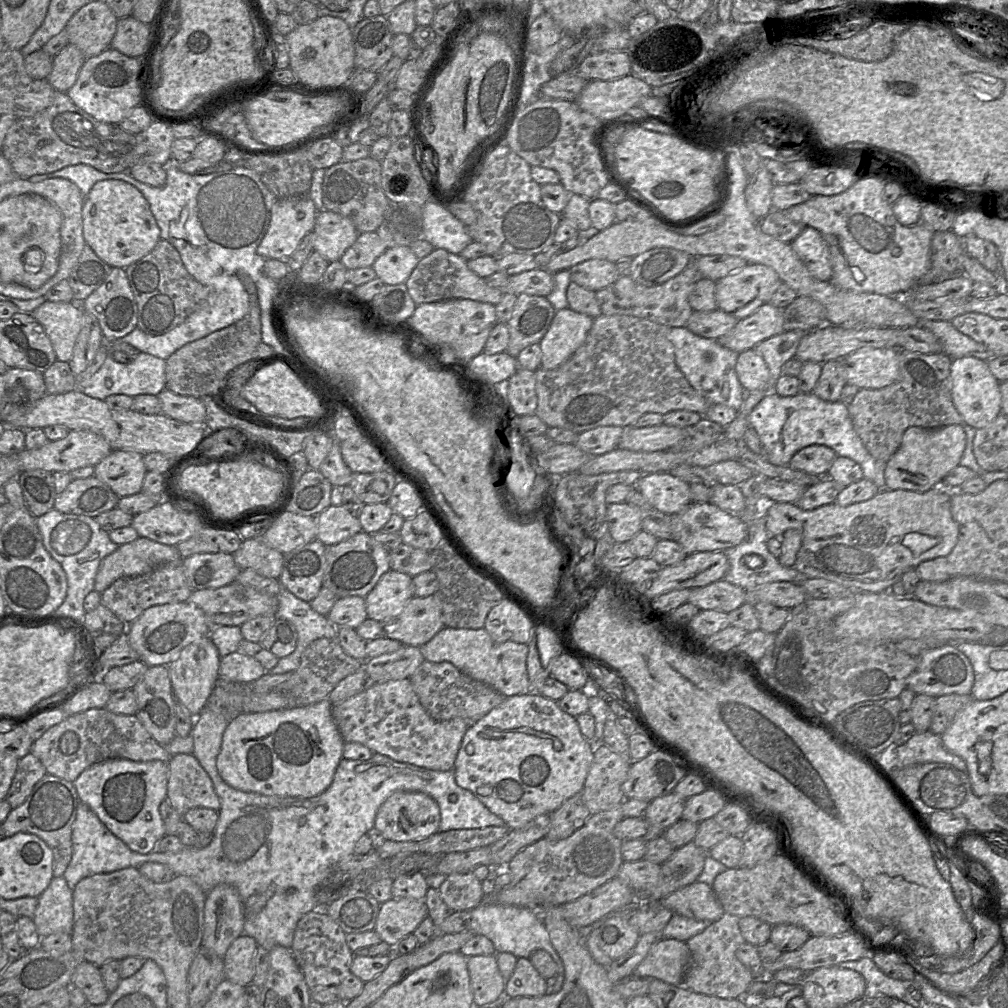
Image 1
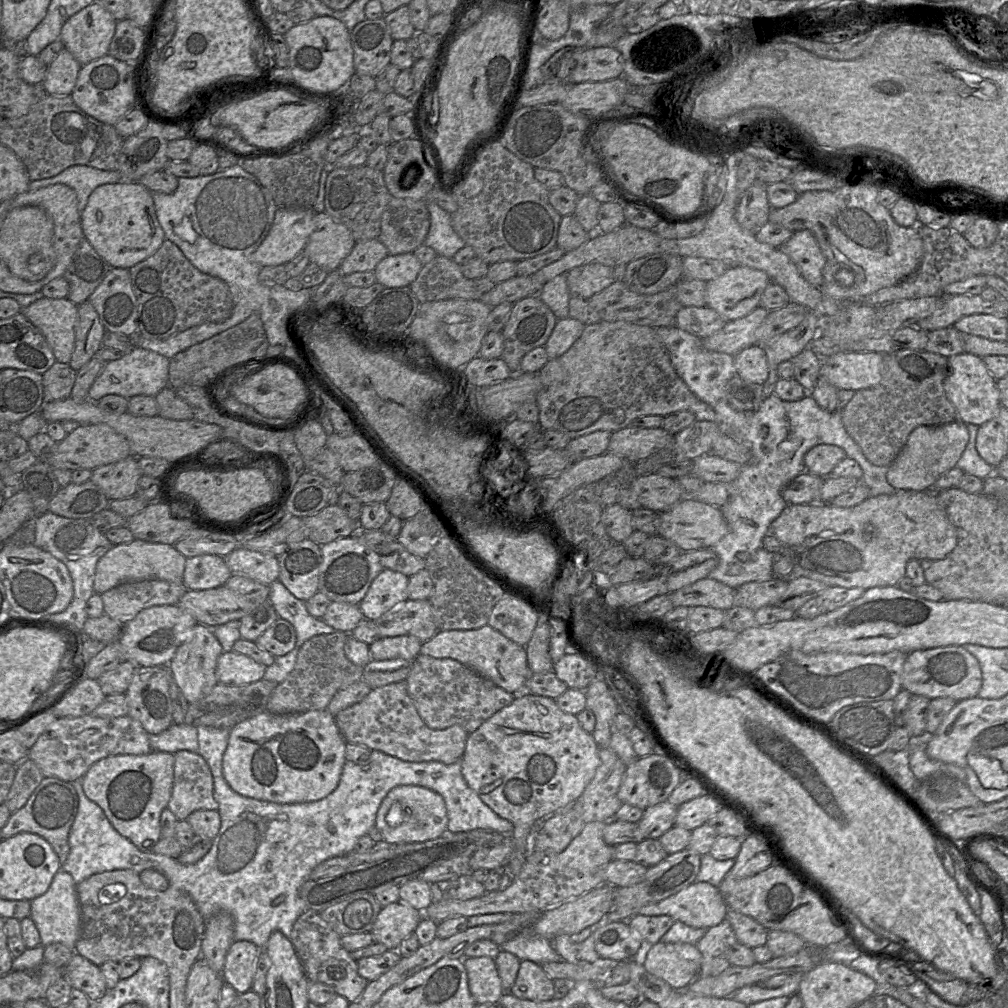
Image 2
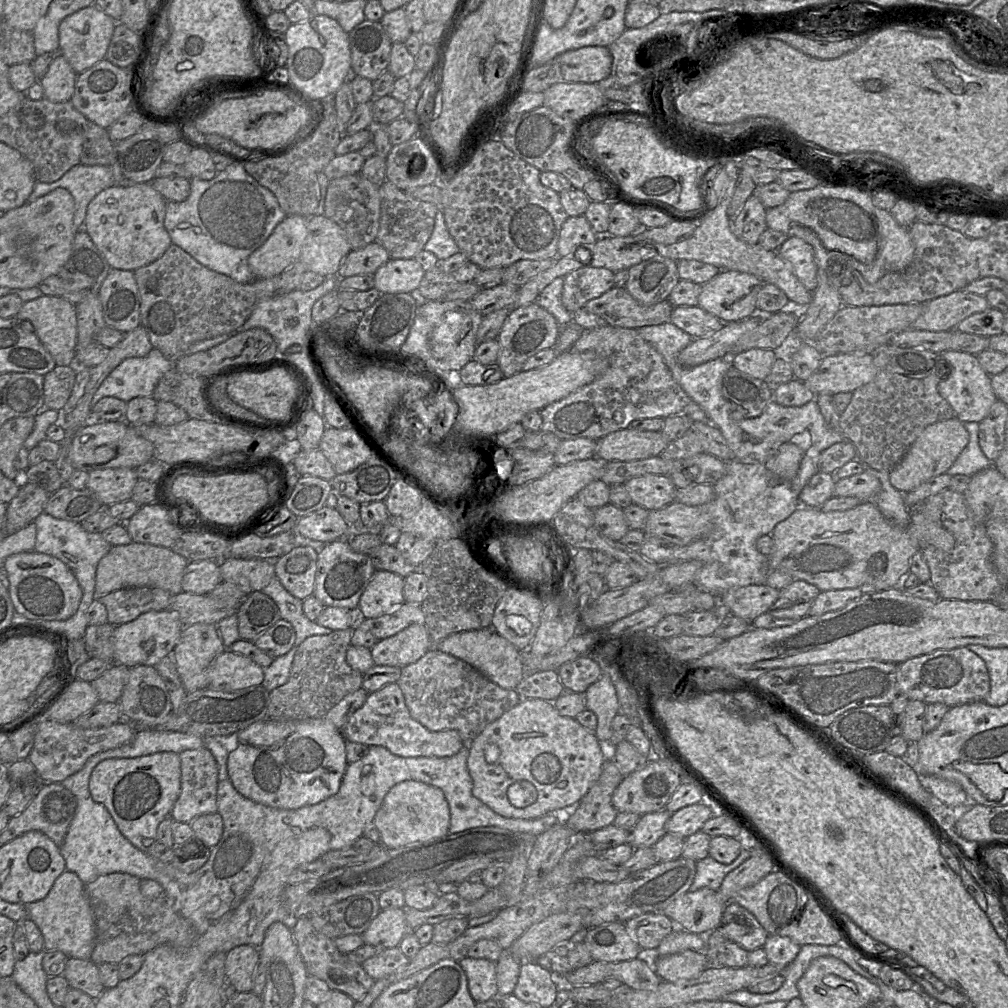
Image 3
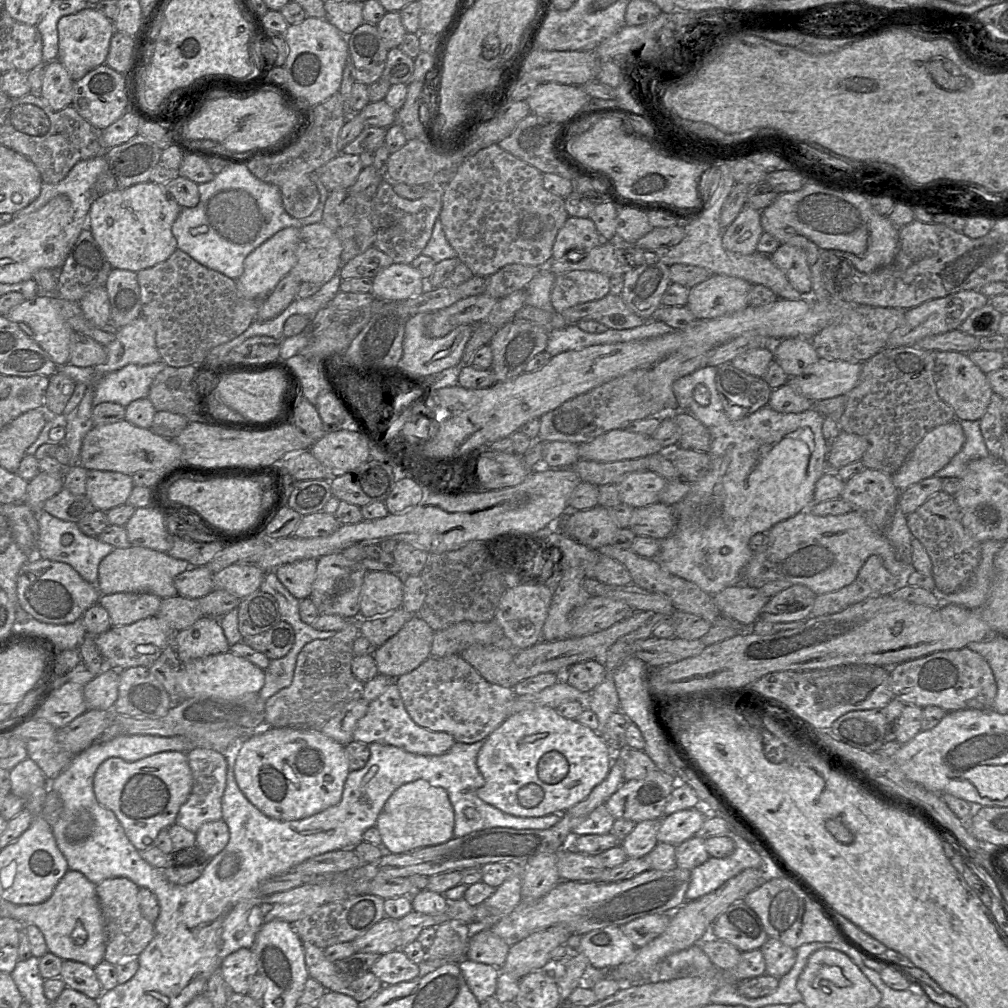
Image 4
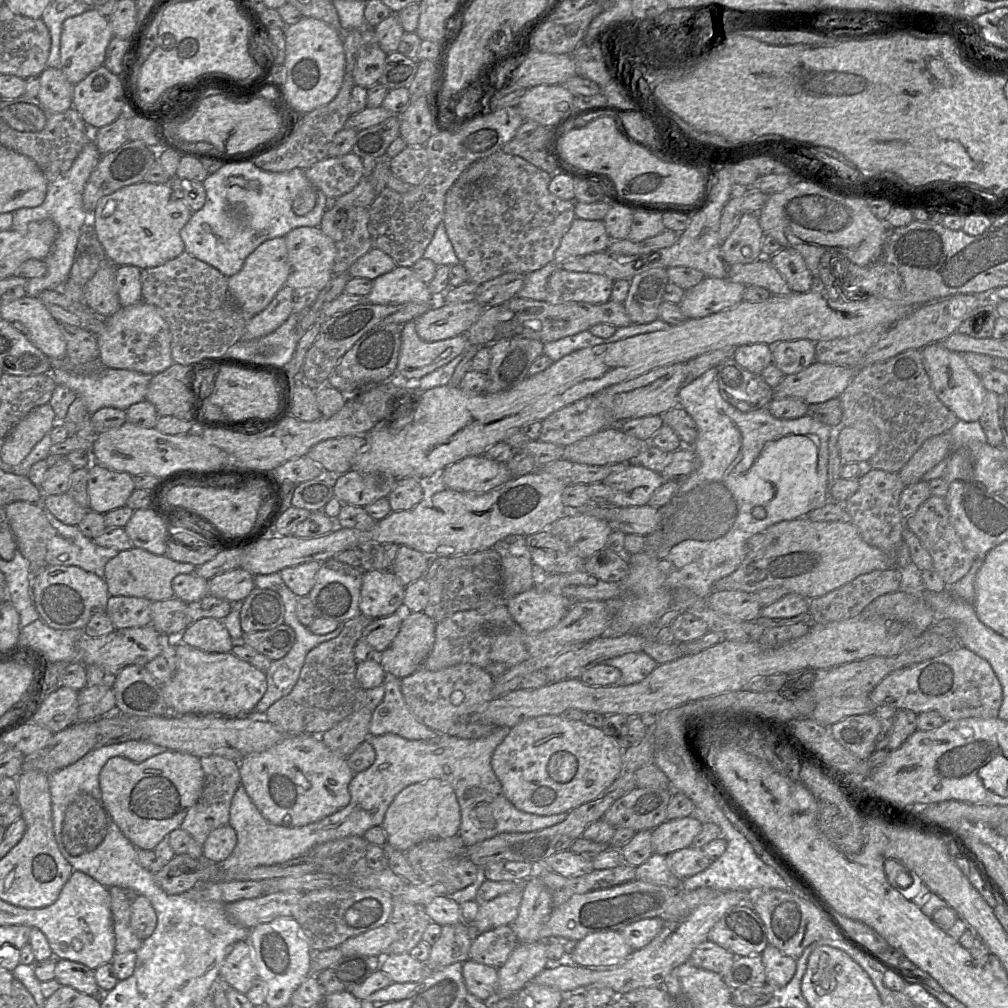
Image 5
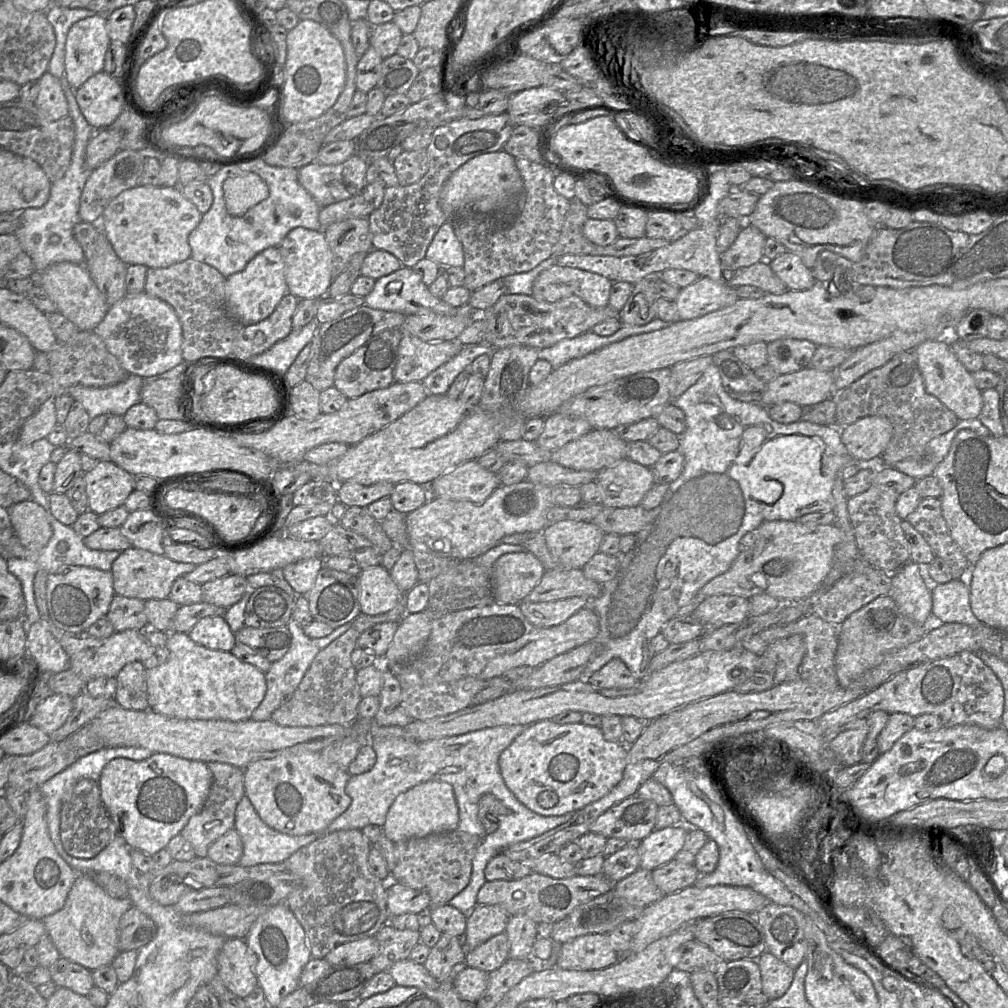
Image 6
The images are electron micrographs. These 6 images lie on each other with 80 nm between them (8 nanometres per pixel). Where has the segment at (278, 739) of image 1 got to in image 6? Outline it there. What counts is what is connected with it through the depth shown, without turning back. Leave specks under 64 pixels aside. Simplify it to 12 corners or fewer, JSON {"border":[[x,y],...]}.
{"border":[[288,748],[249,764],[245,795],[291,836],[324,834],[352,802],[348,770]]}

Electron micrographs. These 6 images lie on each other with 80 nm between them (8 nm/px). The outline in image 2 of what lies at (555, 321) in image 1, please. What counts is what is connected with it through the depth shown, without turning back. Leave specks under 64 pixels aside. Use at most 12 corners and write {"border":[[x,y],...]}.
{"border":[[558,319],[543,346],[548,359],[563,355],[581,336],[583,323]]}

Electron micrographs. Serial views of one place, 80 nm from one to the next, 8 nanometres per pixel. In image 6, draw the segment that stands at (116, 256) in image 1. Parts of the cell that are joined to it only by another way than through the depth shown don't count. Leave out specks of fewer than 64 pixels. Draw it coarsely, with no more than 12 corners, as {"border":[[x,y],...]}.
{"border":[[139,184],[98,224],[125,264],[191,257],[201,218],[179,186]]}

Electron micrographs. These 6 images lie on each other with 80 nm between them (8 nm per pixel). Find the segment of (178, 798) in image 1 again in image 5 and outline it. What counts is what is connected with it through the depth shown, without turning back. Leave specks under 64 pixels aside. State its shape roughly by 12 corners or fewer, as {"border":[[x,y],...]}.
{"border":[[200,758],[204,786],[180,829],[200,846],[229,823],[239,763]]}

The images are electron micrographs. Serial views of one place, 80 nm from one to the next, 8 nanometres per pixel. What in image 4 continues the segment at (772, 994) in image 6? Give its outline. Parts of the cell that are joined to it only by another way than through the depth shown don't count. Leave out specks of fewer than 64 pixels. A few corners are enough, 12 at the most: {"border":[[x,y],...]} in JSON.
{"border":[[768,938],[760,950],[766,974],[778,979],[796,962],[796,949]]}

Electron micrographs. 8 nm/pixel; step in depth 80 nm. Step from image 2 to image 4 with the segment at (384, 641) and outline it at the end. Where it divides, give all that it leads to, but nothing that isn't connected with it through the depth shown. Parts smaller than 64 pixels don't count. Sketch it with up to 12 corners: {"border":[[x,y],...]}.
{"border":[[413,616],[374,651],[379,673],[398,678],[430,657],[434,631]]}

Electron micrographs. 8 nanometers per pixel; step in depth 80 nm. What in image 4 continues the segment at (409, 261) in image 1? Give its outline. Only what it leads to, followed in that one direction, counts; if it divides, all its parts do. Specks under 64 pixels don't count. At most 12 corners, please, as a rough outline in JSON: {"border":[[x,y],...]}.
{"border":[[392,263],[373,278],[376,299],[402,302],[427,281],[411,264]]}

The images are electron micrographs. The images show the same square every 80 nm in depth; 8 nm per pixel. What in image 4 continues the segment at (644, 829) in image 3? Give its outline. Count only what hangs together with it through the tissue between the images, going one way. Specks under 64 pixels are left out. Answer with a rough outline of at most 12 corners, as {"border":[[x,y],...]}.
{"border":[[660,819],[636,823],[621,841],[628,858],[647,856],[658,843]]}

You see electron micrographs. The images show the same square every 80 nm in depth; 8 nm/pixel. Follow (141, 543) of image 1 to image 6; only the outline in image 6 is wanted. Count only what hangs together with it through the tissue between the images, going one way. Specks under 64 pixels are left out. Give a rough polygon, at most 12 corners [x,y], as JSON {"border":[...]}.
{"border":[[129,547],[111,567],[115,594],[168,598],[196,567]]}

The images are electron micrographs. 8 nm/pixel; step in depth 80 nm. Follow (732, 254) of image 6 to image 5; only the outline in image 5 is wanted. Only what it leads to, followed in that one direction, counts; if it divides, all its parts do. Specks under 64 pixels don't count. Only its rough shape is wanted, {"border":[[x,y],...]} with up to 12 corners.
{"border":[[744,213],[723,241],[730,263],[763,257],[758,213]]}

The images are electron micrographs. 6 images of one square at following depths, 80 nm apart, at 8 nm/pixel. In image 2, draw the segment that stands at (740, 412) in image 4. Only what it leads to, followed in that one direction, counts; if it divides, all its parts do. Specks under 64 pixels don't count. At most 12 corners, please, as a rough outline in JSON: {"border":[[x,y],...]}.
{"border":[[735,373],[726,385],[729,406],[756,412],[764,400],[763,385]]}

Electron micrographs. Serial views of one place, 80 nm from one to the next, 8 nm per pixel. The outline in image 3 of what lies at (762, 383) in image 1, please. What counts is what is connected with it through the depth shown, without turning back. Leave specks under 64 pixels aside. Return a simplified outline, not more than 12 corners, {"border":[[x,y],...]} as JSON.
{"border":[[753,348],[730,357],[732,366],[767,380],[777,352]]}

